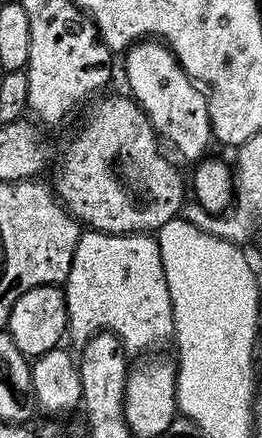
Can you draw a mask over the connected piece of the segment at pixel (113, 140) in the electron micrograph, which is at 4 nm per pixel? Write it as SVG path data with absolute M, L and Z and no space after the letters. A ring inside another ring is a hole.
M112 94L109 98L97 97L94 102L96 107L89 112L84 127L69 144L64 158L68 162L76 162L76 171L69 176L68 191L62 194L62 198L69 214L77 222L104 234L156 232L162 224L181 213L181 207L186 202L186 178L180 175L179 168L160 151L161 139L144 109L136 103L135 98L121 94Z

